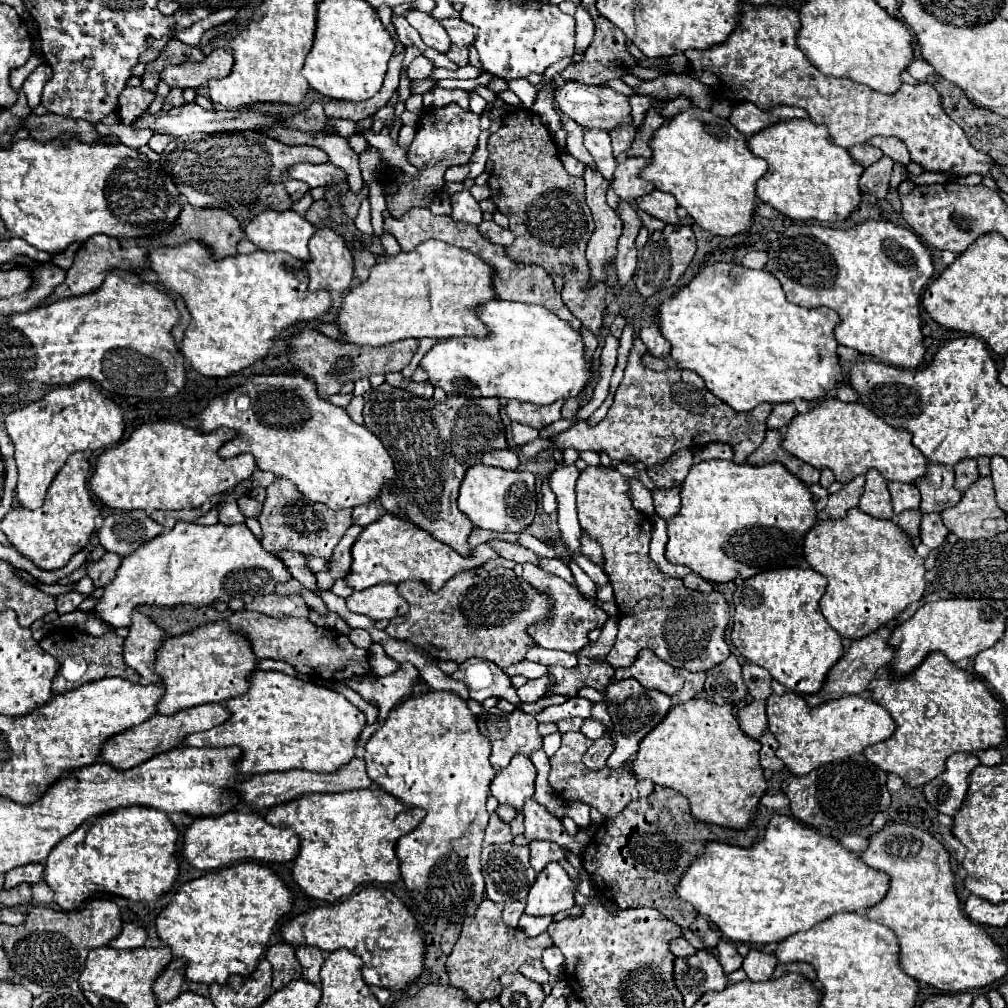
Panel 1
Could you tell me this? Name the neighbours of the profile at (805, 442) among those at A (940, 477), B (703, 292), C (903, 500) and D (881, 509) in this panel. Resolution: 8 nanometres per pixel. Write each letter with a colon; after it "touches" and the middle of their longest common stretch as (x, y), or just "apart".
A: touches (924, 474)
B: touches (820, 399)
C: touches (901, 481)
D: touches (877, 472)

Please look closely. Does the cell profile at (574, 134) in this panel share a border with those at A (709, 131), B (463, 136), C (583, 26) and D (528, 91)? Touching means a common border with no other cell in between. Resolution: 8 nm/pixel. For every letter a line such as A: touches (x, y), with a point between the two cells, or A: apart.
A: apart
B: apart
C: apart
D: apart

